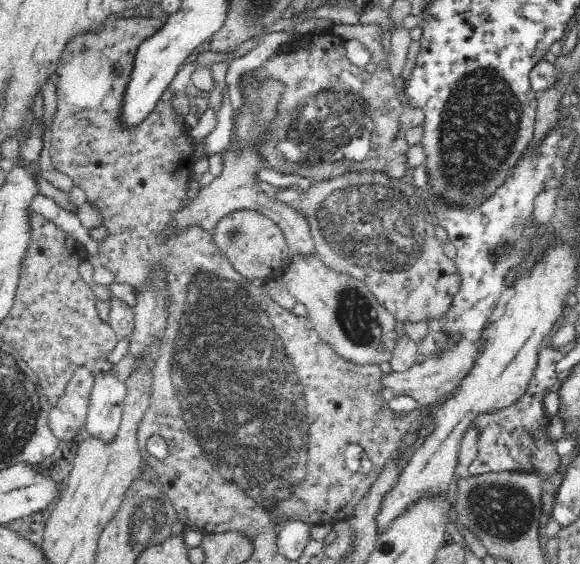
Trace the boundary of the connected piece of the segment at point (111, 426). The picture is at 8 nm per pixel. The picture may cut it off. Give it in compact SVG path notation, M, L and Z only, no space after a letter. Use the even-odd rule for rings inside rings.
M101 372L96 375L84 425L89 438L109 444L117 436L126 392L125 382L114 374Z

